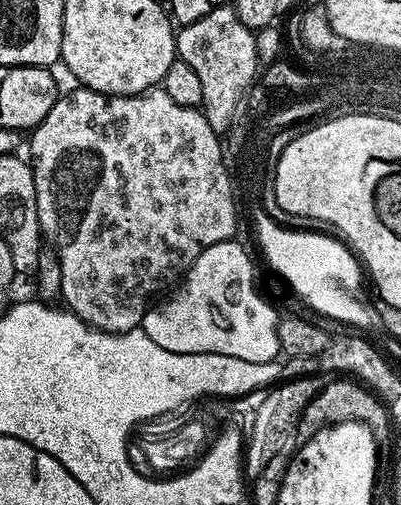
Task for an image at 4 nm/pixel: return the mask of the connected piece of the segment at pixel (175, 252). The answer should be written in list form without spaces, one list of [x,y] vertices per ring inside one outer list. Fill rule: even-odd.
[[[82,85],[76,88],[76,91],[71,91],[68,95],[67,92],[60,94],[53,109],[49,109],[47,116],[29,135],[31,138],[29,159],[37,189],[37,221],[44,240],[59,254],[62,302],[74,311],[77,317],[81,317],[81,321],[85,321],[90,327],[96,327],[99,331],[116,333],[134,331],[142,324],[149,304],[156,298],[155,290],[166,279],[182,280],[193,265],[193,261],[197,261],[204,247],[226,243],[234,236],[231,234],[235,231],[237,212],[231,208],[230,192],[221,189],[227,176],[222,172],[222,164],[217,163],[225,147],[223,143],[219,143],[220,132],[212,129],[199,107],[177,105],[177,101],[173,101],[173,97],[169,97],[169,93],[165,93],[162,86],[153,87],[150,91],[142,91],[140,95],[106,95],[100,91],[90,91]]]

